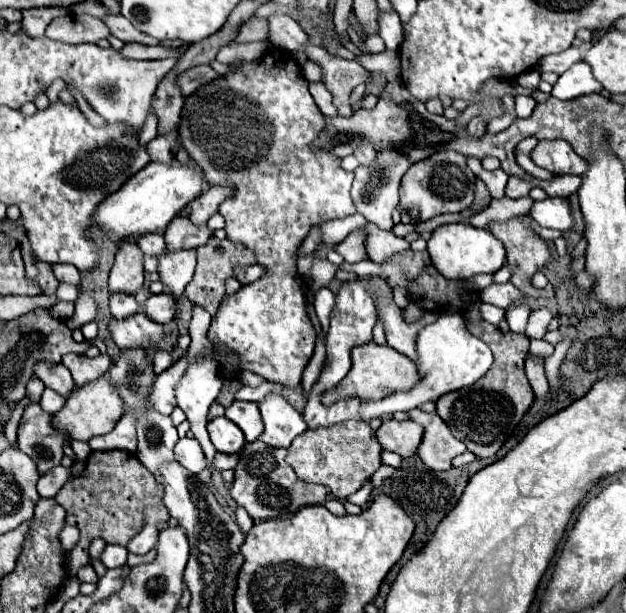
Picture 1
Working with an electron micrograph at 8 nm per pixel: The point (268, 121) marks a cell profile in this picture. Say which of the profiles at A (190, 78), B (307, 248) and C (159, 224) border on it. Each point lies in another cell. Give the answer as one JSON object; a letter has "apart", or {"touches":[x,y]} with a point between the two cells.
{"A":{"touches":[201,87]},"B":{"touches":[303,239]},"C":{"touches":[200,168]}}

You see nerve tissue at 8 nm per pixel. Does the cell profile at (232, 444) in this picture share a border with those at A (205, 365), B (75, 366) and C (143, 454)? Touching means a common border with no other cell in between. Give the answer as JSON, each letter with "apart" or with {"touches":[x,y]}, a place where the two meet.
{"A":{"touches":[209,436]},"B":"apart","C":"apart"}

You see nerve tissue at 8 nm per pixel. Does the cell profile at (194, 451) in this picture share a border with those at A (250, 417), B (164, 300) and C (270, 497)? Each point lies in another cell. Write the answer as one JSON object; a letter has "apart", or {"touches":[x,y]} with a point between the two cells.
{"A":"apart","B":"apart","C":"apart"}

